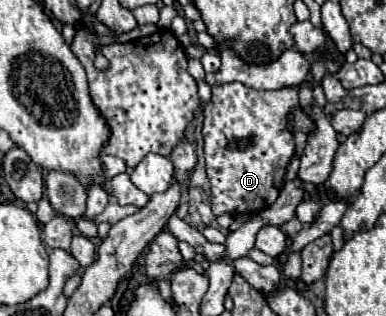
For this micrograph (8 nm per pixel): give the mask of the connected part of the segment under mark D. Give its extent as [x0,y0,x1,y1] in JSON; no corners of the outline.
[204,82,298,216]

